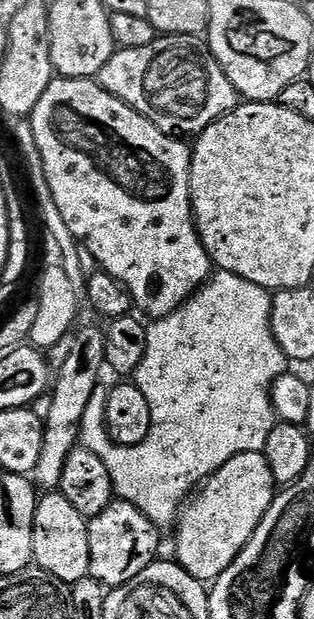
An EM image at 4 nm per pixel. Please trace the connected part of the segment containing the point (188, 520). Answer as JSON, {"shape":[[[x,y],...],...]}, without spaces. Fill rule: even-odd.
{"shape":[[[263,451],[242,453],[226,461],[226,465],[214,472],[181,510],[174,527],[175,562],[201,583],[211,584],[219,575],[226,573],[226,569],[230,569],[238,553],[242,553],[250,537],[254,537],[277,494],[278,484]]]}

